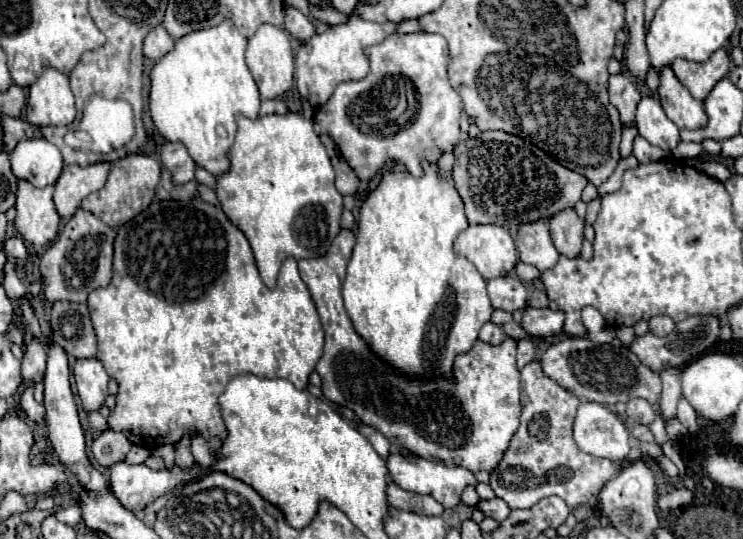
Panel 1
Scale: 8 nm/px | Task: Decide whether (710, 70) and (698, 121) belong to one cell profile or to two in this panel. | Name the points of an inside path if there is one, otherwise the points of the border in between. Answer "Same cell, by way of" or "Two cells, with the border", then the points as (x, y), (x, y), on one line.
Two cells, with the border (671, 65), (676, 78), (688, 89), (688, 92), (696, 100), (703, 102)

